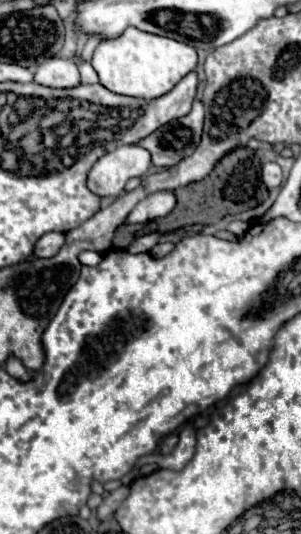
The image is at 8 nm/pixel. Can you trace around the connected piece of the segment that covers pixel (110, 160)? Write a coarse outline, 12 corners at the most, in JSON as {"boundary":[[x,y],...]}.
{"boundary":[[130,144],[96,160],[90,192],[124,194],[124,184],[152,168],[150,152]]}

